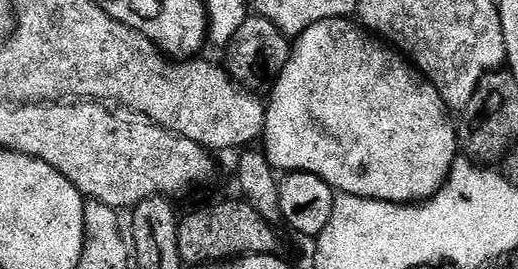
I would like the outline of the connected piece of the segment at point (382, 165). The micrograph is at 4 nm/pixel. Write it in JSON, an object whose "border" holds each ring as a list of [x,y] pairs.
{"border":[[[347,17],[326,19],[305,29],[294,40],[289,54],[284,58],[283,67],[280,68],[274,79],[275,88],[271,91],[271,100],[266,100],[265,103],[261,134],[262,142],[267,142],[265,154],[272,168],[279,170],[280,167],[283,171],[315,174],[336,192],[366,199],[379,199],[383,203],[419,205],[436,195],[443,186],[456,161],[457,152],[455,150],[459,147],[458,141],[455,140],[455,127],[451,124],[450,117],[452,118],[452,116],[449,114],[449,109],[443,104],[443,98],[437,93],[435,86],[428,79],[424,79],[400,52],[386,42],[380,41],[374,34],[368,33],[358,22]]]}

